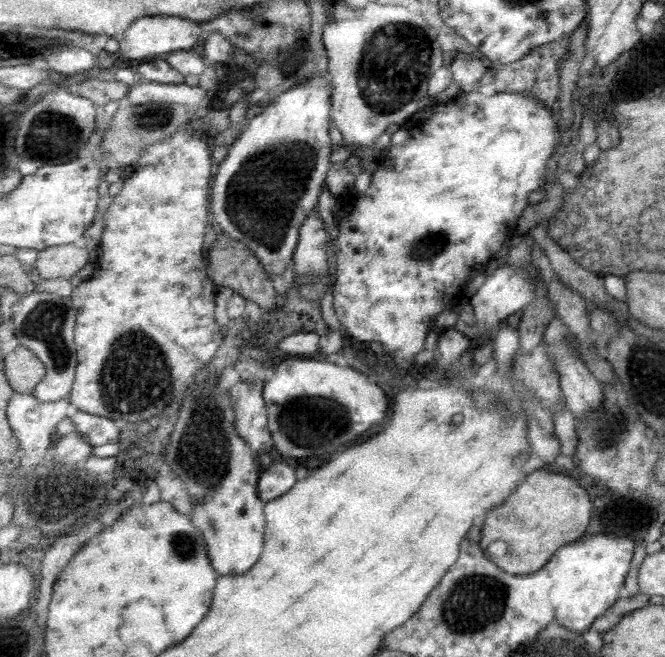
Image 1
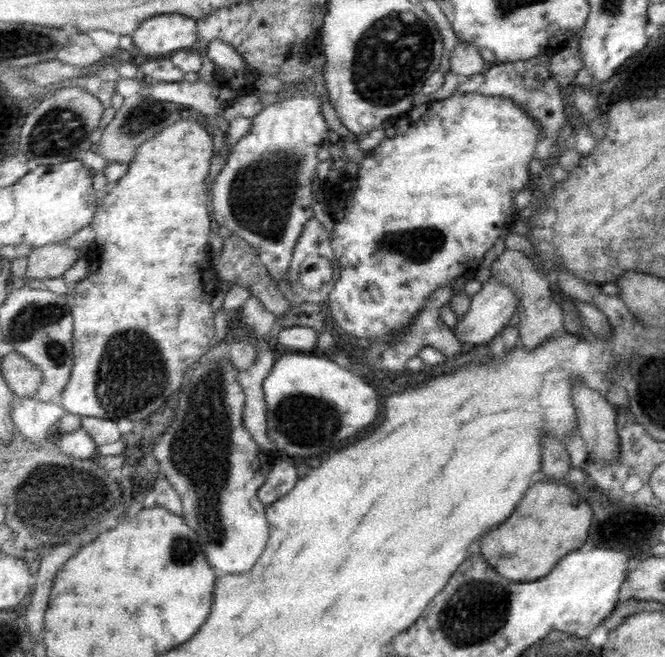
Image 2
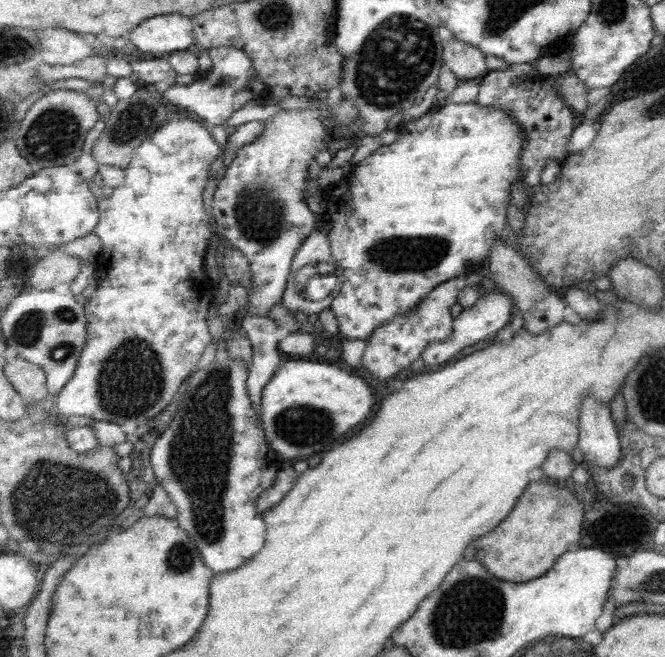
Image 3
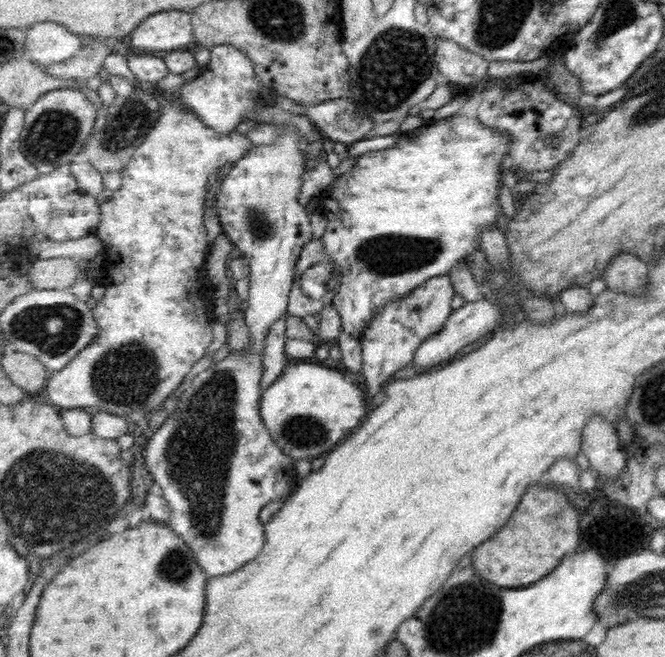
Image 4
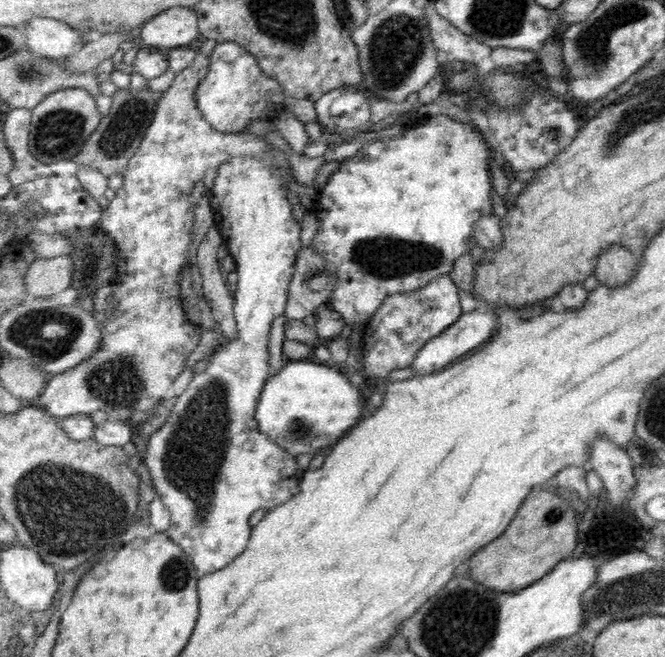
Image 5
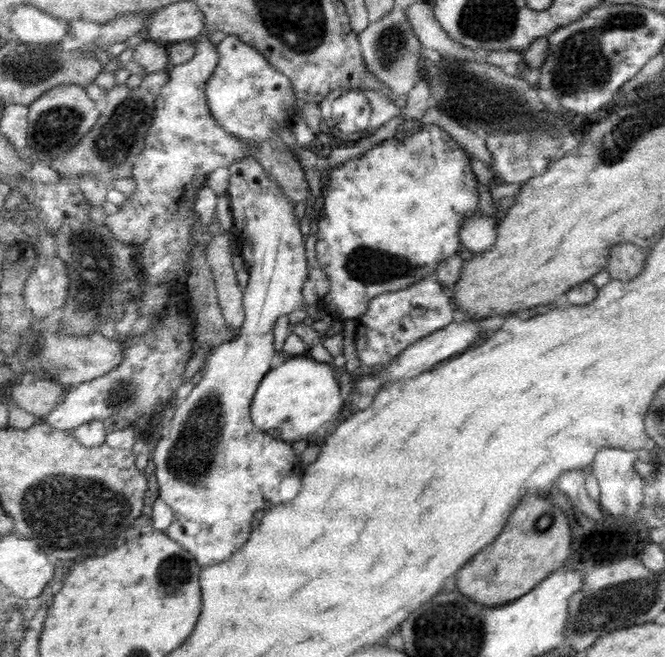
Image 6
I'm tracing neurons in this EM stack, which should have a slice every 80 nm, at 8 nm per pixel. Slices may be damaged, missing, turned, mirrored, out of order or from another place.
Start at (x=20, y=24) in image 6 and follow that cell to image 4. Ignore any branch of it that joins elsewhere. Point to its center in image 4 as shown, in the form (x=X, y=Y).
(x=51, y=44)

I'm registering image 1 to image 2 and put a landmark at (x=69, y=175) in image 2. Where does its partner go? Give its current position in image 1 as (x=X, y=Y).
(x=70, y=178)

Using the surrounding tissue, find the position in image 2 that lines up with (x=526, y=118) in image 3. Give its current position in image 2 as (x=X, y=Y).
(x=525, y=117)

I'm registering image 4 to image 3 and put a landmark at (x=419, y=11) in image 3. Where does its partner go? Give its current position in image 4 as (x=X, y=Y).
(x=417, y=23)

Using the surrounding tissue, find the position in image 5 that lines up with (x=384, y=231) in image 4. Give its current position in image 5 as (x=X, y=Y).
(x=389, y=232)

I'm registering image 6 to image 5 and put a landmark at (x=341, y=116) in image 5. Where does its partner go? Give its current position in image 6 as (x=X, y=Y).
(x=342, y=117)

